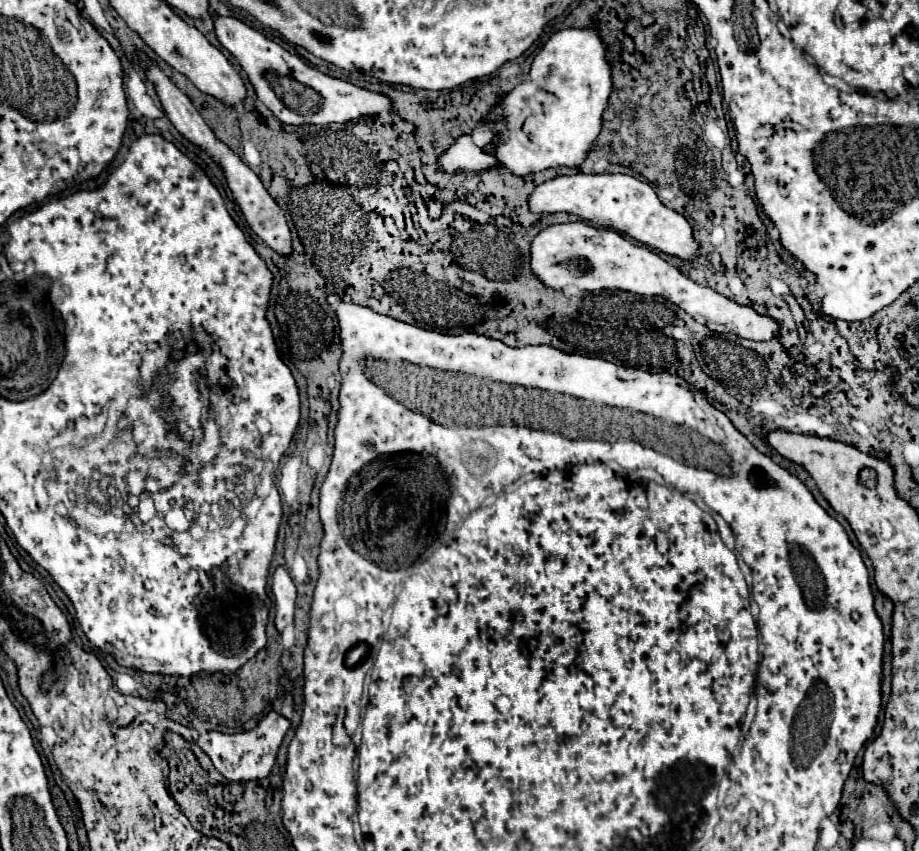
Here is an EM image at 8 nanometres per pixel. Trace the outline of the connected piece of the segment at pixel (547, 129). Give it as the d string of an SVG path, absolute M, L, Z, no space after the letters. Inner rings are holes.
M586 28L586 30L560 30L550 36L550 40L542 46L538 56L532 62L530 68L530 84L518 84L510 94L502 98L502 104L498 104L488 120L500 120L504 118L504 130L506 130L506 140L494 138L496 144L496 154L490 156L482 152L476 144L470 144L470 136L460 136L440 158L438 164L444 172L456 172L456 170L488 170L494 164L504 164L510 168L514 174L524 176L530 172L540 172L546 168L556 168L556 166L578 166L586 154L592 148L592 142L596 140L596 134L600 132L600 122L602 122L602 112L608 102L608 94L612 90L612 78L610 78L610 66L604 58L604 46L602 40L596 32L596 28ZM544 90L556 98L554 104L540 104L536 100L536 94Z

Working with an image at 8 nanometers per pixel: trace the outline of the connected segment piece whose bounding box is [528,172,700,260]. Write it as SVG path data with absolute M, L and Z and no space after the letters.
M572 174L556 176L534 188L528 198L528 208L534 214L540 212L570 212L592 224L620 230L640 244L646 244L664 254L676 256L680 260L698 258L698 242L692 236L692 226L676 210L666 208L652 186L630 174Z

